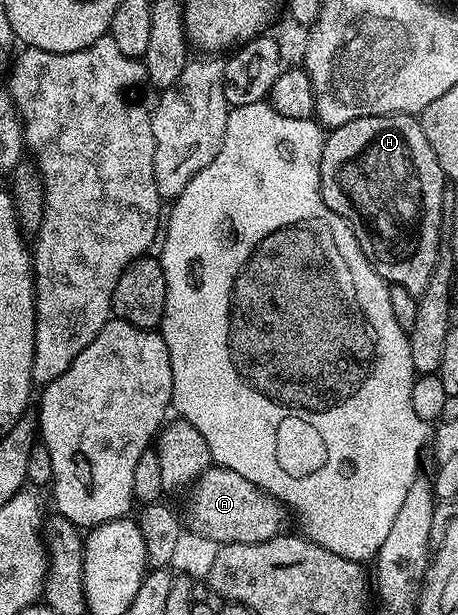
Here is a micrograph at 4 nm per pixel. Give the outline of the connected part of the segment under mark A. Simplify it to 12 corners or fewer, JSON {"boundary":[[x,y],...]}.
{"boundary":[[206,469],[190,532],[216,546],[265,543],[288,510],[245,475]]}

